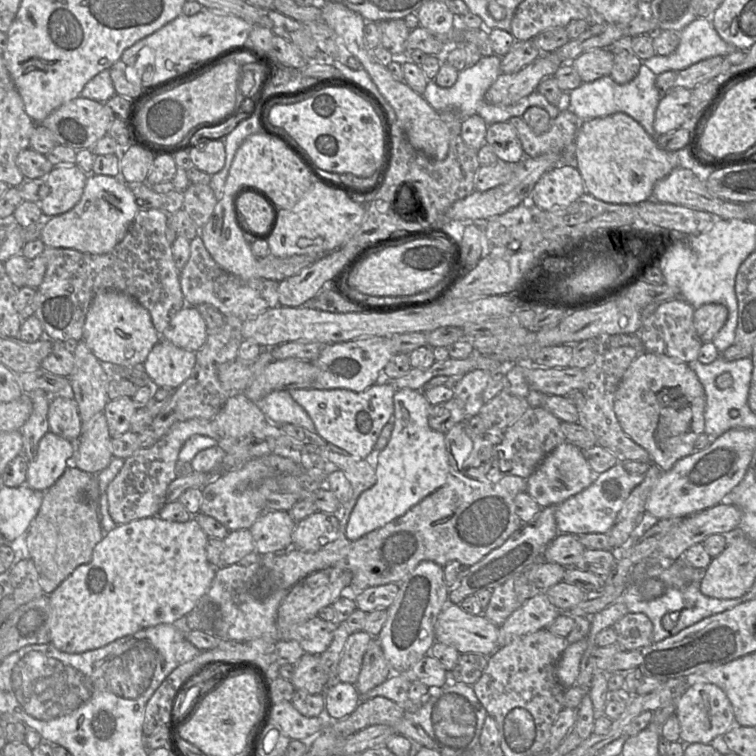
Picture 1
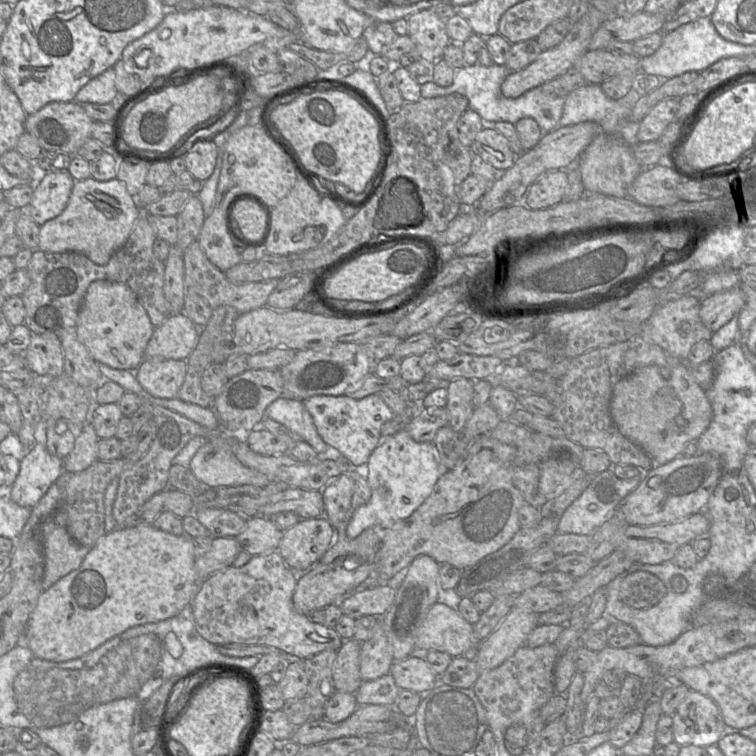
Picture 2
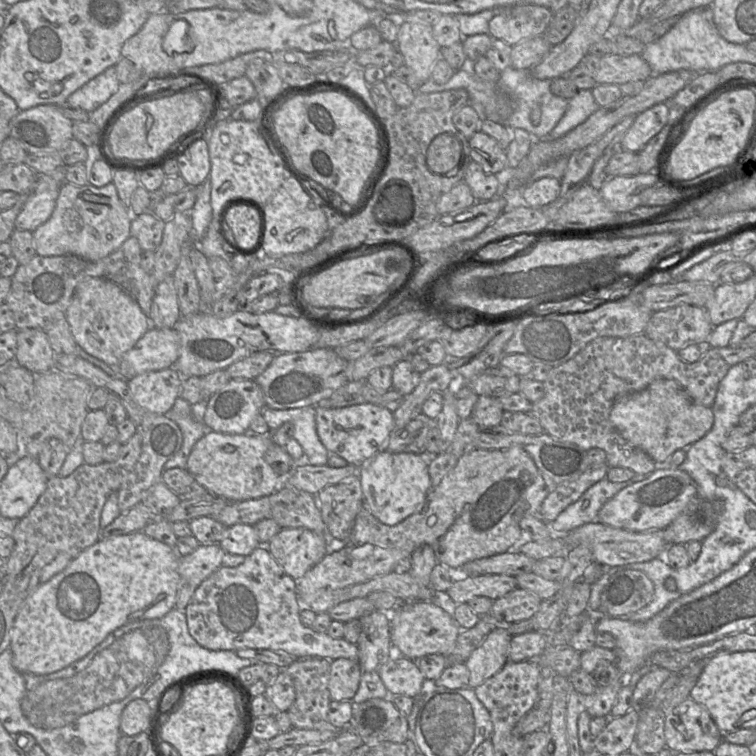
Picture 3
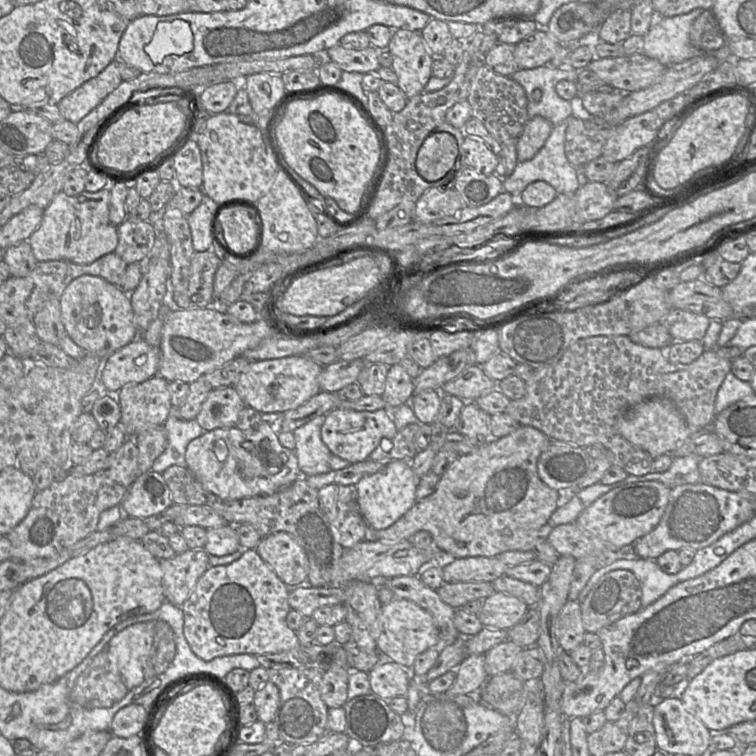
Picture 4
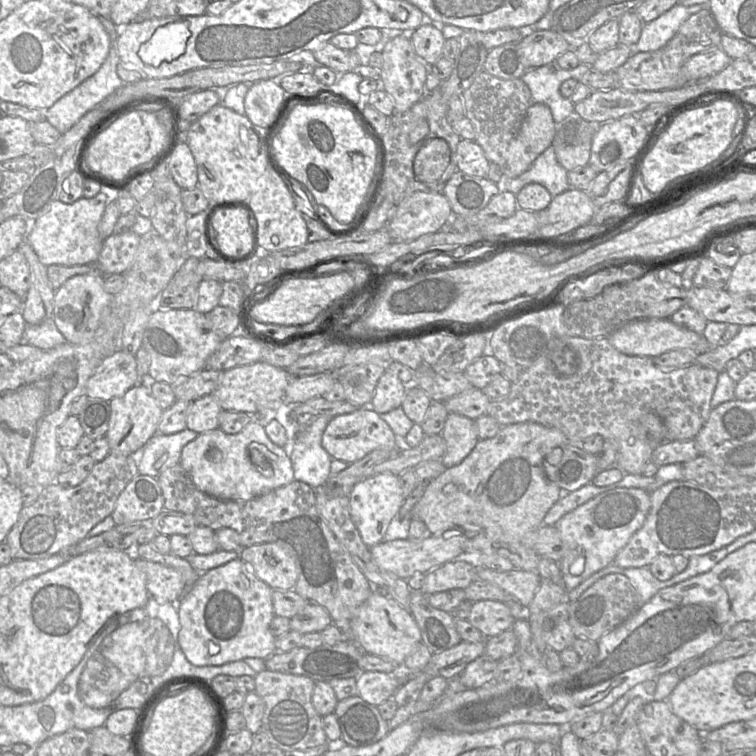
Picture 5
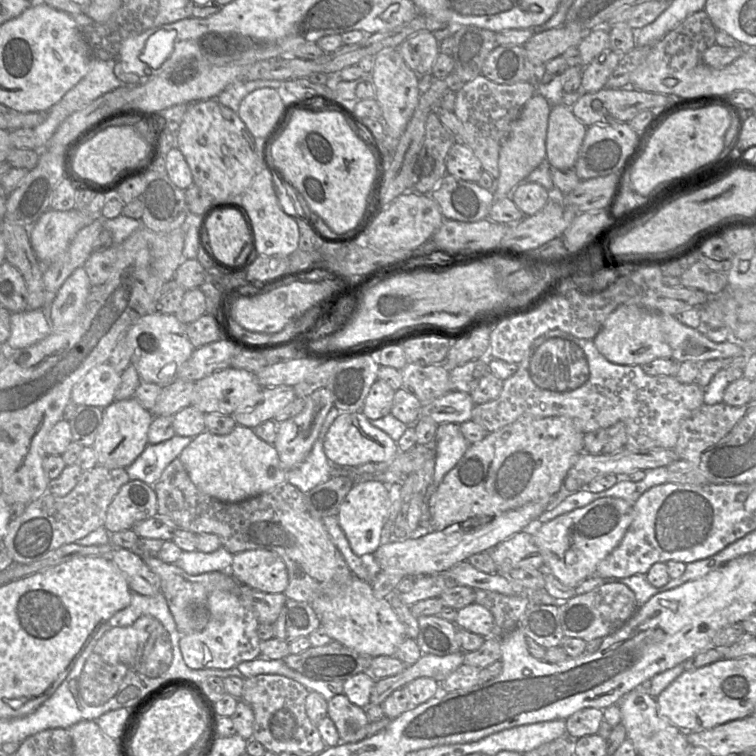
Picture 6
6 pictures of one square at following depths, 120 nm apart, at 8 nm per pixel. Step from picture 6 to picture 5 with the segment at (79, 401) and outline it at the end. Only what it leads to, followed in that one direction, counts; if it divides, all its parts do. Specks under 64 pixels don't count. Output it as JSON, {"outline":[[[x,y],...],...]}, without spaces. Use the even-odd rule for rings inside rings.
{"outline":[[[118,349],[97,367],[87,381],[84,394],[89,399],[98,398],[109,402],[134,387],[137,379],[135,355]]]}

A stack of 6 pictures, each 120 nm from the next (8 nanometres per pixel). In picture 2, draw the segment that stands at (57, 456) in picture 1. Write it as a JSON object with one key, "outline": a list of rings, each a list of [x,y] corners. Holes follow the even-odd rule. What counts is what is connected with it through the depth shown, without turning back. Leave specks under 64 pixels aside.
{"outline":[[[38,443],[20,460],[19,473],[10,489],[1,492],[7,492],[18,505],[33,508],[63,473],[63,463]]]}

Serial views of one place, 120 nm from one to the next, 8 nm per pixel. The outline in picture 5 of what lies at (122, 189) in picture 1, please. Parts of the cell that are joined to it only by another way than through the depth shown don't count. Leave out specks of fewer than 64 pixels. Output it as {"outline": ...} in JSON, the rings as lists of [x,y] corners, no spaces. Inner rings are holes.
{"outline":[[[101,190],[95,197],[82,197],[71,204],[56,200],[43,215],[31,221],[27,241],[40,262],[45,266],[54,264],[76,266],[97,263],[104,243],[98,226],[110,199],[111,195]]]}

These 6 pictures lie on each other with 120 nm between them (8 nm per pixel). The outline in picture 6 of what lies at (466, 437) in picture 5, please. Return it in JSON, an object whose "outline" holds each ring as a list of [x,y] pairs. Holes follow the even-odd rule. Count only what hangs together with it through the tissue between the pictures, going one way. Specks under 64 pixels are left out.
{"outline":[[[443,423],[438,426],[434,441],[435,467],[431,494],[460,461],[470,445],[463,436],[460,425]]]}

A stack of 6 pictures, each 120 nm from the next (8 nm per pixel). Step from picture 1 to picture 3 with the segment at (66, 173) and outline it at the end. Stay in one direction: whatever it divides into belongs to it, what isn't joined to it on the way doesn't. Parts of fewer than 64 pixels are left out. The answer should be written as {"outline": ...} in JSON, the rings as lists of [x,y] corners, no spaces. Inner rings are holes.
{"outline":[[[47,190],[27,195],[27,201],[16,218],[15,229],[33,232],[44,224],[55,209],[58,193],[59,190]]]}

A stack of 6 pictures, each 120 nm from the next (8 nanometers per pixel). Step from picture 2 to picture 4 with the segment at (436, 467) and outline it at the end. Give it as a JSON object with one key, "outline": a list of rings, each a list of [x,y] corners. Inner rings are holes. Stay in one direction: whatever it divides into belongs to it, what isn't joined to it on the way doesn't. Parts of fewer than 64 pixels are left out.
{"outline":[[[406,460],[388,461],[379,472],[363,477],[357,484],[358,505],[368,526],[383,530],[405,515],[417,502],[416,490],[420,478],[413,472]]]}

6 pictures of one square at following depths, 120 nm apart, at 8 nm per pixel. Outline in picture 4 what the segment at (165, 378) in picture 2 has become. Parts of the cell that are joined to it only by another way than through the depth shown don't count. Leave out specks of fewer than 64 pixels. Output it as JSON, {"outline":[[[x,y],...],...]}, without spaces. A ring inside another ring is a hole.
{"outline":[[[159,374],[140,383],[129,383],[117,392],[120,424],[128,438],[141,431],[163,425],[171,411],[169,382]]]}

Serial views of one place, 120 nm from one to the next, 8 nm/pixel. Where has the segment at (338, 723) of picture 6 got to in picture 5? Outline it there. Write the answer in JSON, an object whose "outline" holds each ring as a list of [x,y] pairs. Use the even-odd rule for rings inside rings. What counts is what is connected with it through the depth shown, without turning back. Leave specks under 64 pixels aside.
{"outline":[[[359,696],[338,701],[333,713],[337,717],[342,740],[353,747],[376,743],[390,731],[377,706]]]}

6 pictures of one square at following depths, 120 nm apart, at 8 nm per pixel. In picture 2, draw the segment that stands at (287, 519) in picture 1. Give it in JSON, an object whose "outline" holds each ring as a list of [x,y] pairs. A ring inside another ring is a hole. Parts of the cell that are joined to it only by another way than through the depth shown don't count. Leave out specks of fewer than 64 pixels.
{"outline":[[[254,516],[247,519],[244,531],[235,538],[242,550],[256,556],[277,551],[282,536],[273,517]]]}

